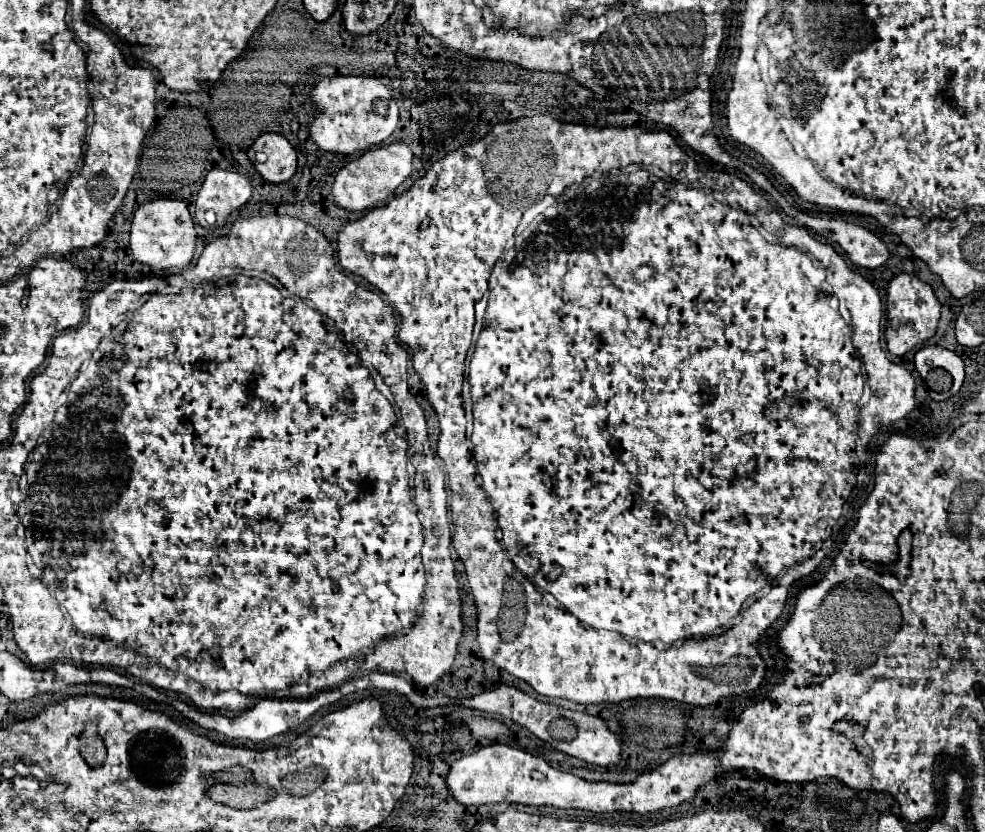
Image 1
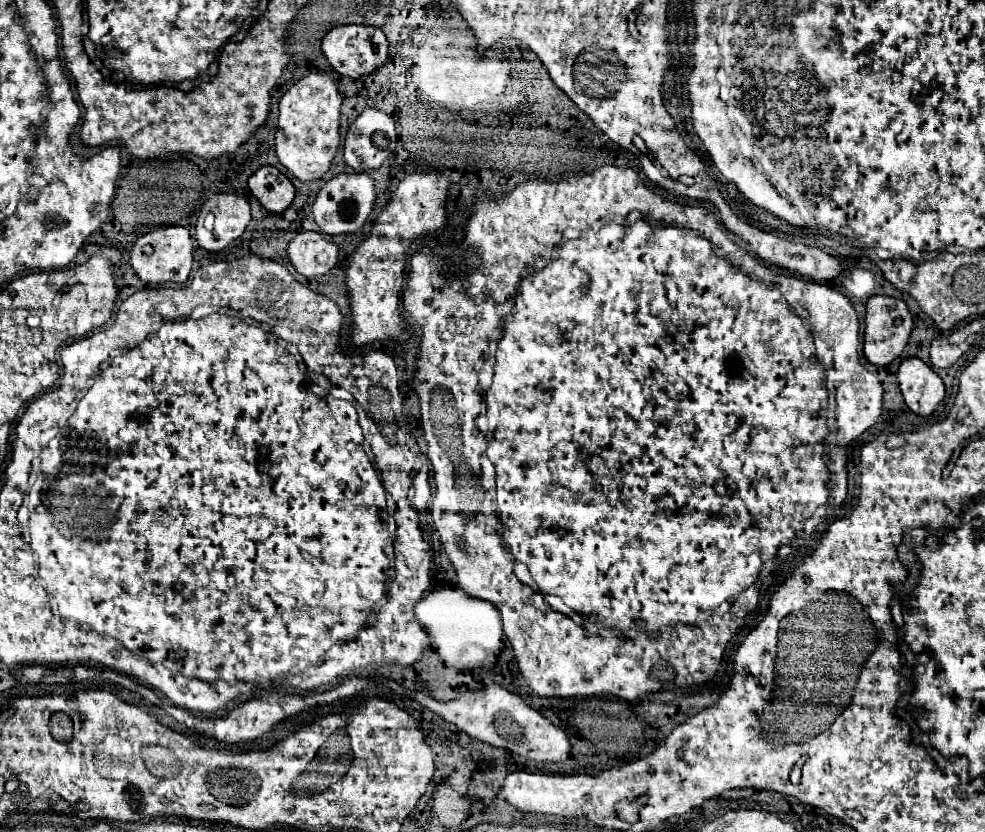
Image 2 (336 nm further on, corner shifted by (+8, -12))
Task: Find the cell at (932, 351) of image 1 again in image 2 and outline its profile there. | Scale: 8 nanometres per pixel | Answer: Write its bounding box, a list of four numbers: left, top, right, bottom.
[898,359,946,417]

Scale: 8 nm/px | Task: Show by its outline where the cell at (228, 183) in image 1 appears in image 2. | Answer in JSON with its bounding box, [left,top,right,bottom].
[195,193,250,251]

